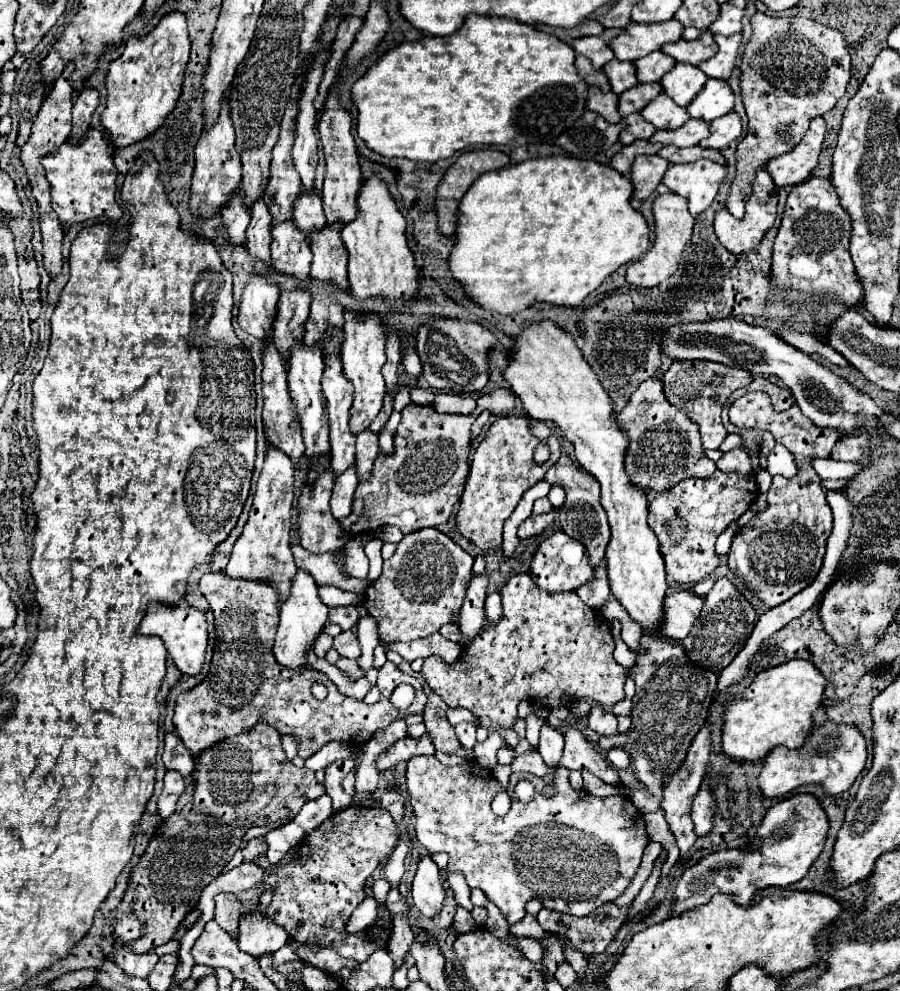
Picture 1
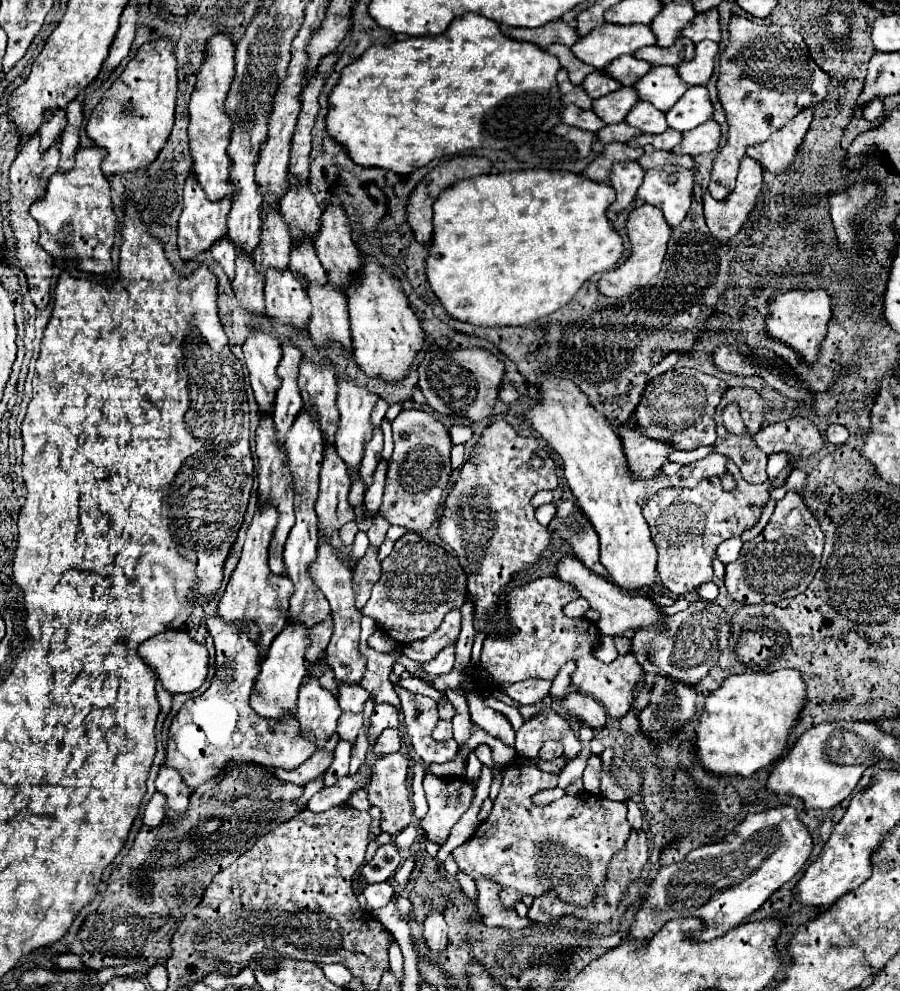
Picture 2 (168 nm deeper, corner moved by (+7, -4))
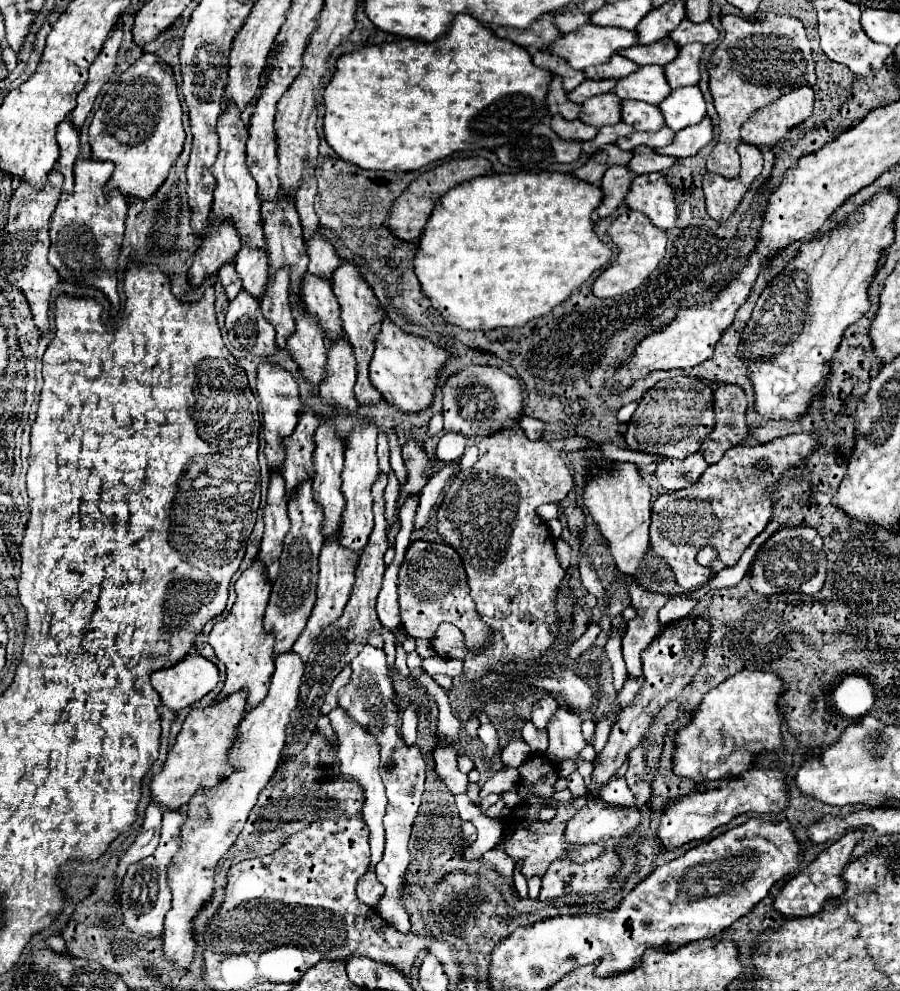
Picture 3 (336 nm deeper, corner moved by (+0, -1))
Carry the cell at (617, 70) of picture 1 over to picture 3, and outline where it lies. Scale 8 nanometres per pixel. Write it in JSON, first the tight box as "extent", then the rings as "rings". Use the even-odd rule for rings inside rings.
{"extent":[568,80,616,104],"rings":[[[584,80],[574,92],[568,94],[568,100],[570,102],[576,102],[576,104],[582,104],[584,100],[592,98],[592,96],[598,96],[598,94],[606,94],[606,92],[612,92],[616,86],[616,80]]]}

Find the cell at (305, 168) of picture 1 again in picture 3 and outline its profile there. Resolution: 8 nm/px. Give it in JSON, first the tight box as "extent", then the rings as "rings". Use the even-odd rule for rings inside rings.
{"extent":[306,232,340,282],"rings":[[[316,232],[310,240],[306,240],[308,246],[308,256],[310,256],[310,264],[308,264],[308,272],[332,282],[332,274],[336,272],[336,268],[340,266],[340,258],[336,256],[332,244],[328,244],[320,232]]]}

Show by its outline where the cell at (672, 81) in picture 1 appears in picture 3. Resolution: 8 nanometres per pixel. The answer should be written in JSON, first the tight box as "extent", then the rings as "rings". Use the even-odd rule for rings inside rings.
{"extent":[614,66,670,104],"rings":[[[640,66],[634,74],[618,80],[614,94],[622,100],[660,104],[670,94],[670,86],[666,84],[662,66]]]}

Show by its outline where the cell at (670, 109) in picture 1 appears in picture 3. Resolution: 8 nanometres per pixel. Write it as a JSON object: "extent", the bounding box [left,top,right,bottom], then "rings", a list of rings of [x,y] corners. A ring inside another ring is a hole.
{"extent":[622,100,662,132],"rings":[[[622,100],[622,122],[634,126],[634,130],[646,130],[656,132],[662,128],[662,114],[656,106],[638,102],[638,100]]]}

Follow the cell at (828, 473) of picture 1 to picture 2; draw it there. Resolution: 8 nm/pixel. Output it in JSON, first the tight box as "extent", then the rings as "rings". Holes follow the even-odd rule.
{"extent":[767,453,797,479],"rings":[[[775,453],[775,455],[769,455],[769,463],[767,463],[767,465],[769,465],[769,467],[767,467],[769,479],[775,479],[775,475],[781,473],[787,465],[797,467],[797,461],[795,461],[791,455],[787,455],[787,453]]]}

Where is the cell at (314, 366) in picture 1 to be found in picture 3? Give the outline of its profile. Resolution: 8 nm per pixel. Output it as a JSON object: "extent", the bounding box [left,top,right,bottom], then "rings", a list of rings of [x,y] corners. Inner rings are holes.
{"extent":[264,480,324,656],"rings":[[[306,480],[296,488],[294,500],[288,504],[288,516],[292,528],[284,538],[284,550],[280,556],[280,574],[272,586],[270,602],[264,616],[264,630],[274,636],[274,656],[290,652],[292,644],[306,626],[306,620],[314,608],[316,582],[318,582],[318,556],[324,544],[322,538],[322,508],[314,504],[312,482]]]}

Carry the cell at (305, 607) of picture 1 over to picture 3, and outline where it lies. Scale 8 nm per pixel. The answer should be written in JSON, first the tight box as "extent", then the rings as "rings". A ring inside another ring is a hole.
{"extent":[164,652,304,970],"rings":[[[286,652],[278,656],[276,670],[272,674],[272,684],[268,696],[262,704],[250,710],[238,726],[238,736],[234,738],[232,748],[228,750],[228,760],[232,766],[232,774],[222,778],[212,788],[198,788],[194,798],[186,804],[186,822],[180,826],[180,850],[172,858],[168,868],[168,886],[172,892],[172,908],[164,920],[164,958],[174,964],[176,970],[188,970],[194,952],[196,938],[192,922],[198,912],[212,900],[214,894],[214,870],[220,858],[230,850],[242,832],[244,822],[248,820],[250,810],[254,808],[258,794],[264,790],[268,780],[272,778],[280,752],[286,740],[286,724],[290,722],[290,712],[298,704],[298,688],[304,674],[304,664],[294,652]]]}

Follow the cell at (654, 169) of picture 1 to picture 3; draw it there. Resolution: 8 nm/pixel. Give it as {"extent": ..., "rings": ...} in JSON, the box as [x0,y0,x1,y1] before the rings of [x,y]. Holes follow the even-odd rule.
{"extent":[596,166,630,218],"rings":[[[614,166],[614,168],[608,168],[606,174],[604,174],[604,182],[602,182],[602,192],[604,192],[604,198],[600,202],[600,206],[596,208],[596,214],[600,218],[606,218],[610,216],[616,208],[622,206],[624,202],[624,196],[628,192],[628,186],[630,186],[630,170],[626,166]]]}

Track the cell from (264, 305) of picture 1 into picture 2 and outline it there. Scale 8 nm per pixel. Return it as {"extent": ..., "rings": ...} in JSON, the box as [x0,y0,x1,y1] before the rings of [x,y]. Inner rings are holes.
{"extent":[243,327,281,411],"rings":[[[251,327],[247,341],[243,343],[243,355],[249,369],[251,387],[259,403],[259,411],[271,411],[275,391],[279,387],[279,377],[275,369],[281,359],[281,343],[273,333]]]}

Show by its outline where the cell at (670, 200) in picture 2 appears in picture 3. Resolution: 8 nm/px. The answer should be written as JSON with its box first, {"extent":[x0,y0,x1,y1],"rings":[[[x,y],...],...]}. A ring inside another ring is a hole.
{"extent":[624,172,676,230],"rings":[[[660,172],[636,176],[630,184],[630,192],[624,198],[624,204],[630,210],[646,214],[660,230],[668,230],[676,224],[674,190],[666,184],[666,180],[662,180]]]}

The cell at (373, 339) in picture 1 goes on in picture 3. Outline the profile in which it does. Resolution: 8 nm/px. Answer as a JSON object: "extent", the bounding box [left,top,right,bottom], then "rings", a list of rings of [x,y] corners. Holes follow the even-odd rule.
{"extent":[340,424,380,554],"rings":[[[362,424],[352,432],[350,442],[346,446],[346,462],[342,472],[342,494],[346,498],[346,510],[344,510],[344,524],[340,530],[342,532],[340,544],[356,554],[362,554],[374,526],[374,514],[372,514],[374,502],[372,502],[370,490],[380,476],[378,458],[376,458],[376,436],[378,436],[378,430],[374,424]]]}

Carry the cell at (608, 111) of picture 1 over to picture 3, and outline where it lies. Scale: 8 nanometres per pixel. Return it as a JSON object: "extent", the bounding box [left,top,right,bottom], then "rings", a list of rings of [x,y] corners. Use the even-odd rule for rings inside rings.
{"extent":[550,116,598,142],"rings":[[[554,116],[550,120],[550,126],[552,130],[562,138],[562,140],[580,140],[580,142],[586,142],[586,140],[592,140],[598,132],[598,128],[590,128],[588,124],[582,124],[580,120],[562,120],[560,116]]]}

